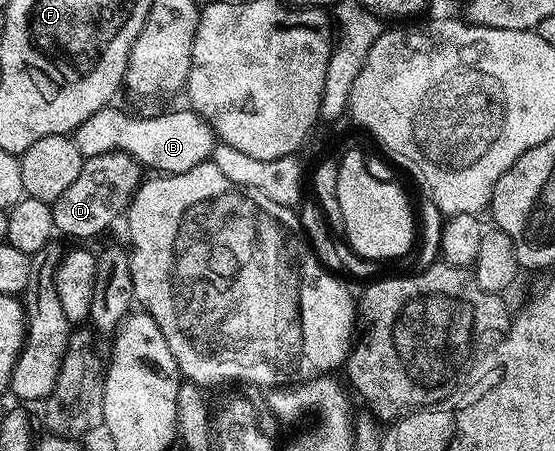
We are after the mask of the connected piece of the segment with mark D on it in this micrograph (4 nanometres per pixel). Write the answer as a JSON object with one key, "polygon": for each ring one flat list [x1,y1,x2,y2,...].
{"polygon":[[115,151,87,158,82,171,78,171,78,179,74,179,74,183,70,183,70,187,66,187,66,191,62,191,62,195,58,195,58,199,51,202,55,232,57,234,65,233,68,237,96,237,103,229,110,228,112,220,119,213,121,216,127,210,132,194,141,184,142,176,140,177,140,173,142,174,140,162,133,159,128,153]]}

